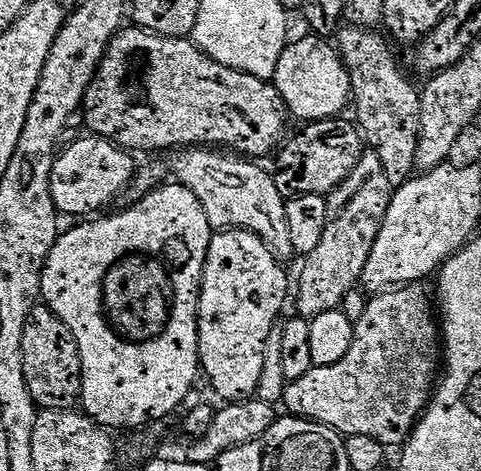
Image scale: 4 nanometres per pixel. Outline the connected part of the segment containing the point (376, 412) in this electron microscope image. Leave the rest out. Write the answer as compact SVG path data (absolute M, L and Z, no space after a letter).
M420 283L389 287L369 296L362 317L354 324L354 343L343 359L333 365L318 365L302 379L289 381L283 408L291 416L308 417L338 430L345 438L369 437L386 447L403 446L412 436L417 421L424 415L438 381L436 368L442 365L442 329L434 312L434 301L428 298Z

